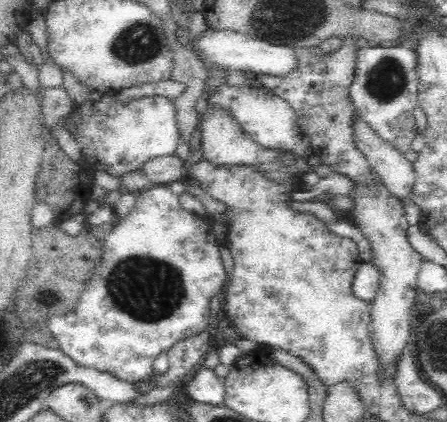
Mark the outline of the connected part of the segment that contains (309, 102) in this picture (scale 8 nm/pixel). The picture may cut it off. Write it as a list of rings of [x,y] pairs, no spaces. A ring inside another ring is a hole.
[[[346,27],[340,47],[324,50],[320,47],[296,47],[292,49],[294,65],[280,75],[257,74],[258,83],[289,101],[296,112],[297,122],[304,136],[312,143],[313,155],[334,173],[350,180],[352,209],[341,214],[368,240],[370,261],[379,272],[376,295],[370,301],[370,346],[374,350],[380,384],[392,381],[398,362],[410,341],[409,311],[417,297],[417,276],[423,260],[422,254],[409,240],[410,222],[406,217],[407,199],[394,196],[384,185],[380,175],[374,172],[364,152],[358,148],[355,123],[358,121],[356,106],[351,98],[355,78],[359,34]]]

